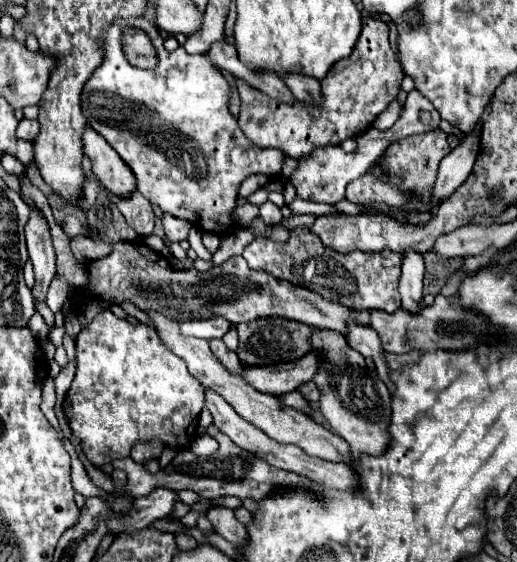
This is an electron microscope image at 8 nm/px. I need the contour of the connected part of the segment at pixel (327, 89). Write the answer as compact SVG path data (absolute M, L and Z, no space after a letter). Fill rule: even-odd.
M376 18L362 20L360 38L348 58L332 66L328 76L320 82L324 104L310 106L302 102L280 104L270 96L262 96L244 80L236 80L242 100L238 124L242 132L260 148L276 148L292 158L300 158L316 148L340 144L346 138L358 138L370 128L374 118L398 96L404 78L402 66L396 62L388 42L388 24Z

